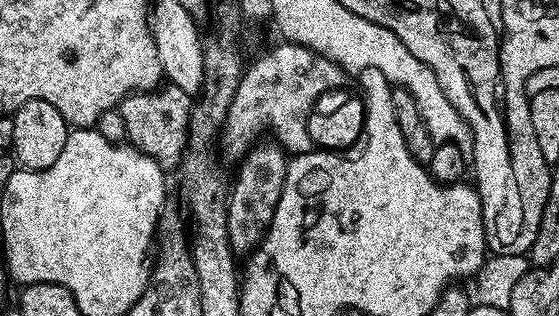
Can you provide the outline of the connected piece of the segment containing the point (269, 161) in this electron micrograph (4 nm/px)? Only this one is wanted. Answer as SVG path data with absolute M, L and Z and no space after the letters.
M257 142L249 148L244 159L239 161L236 181L231 181L228 192L228 217L226 230L230 234L230 246L233 253L251 253L259 246L274 218L274 210L278 206L278 198L282 194L282 186L286 182L286 170L289 157L283 148L275 142Z

